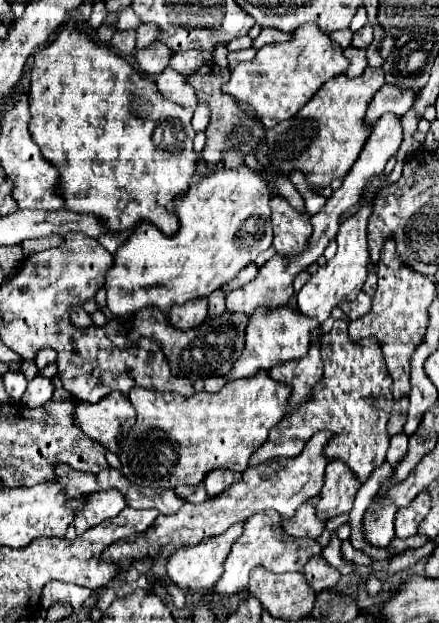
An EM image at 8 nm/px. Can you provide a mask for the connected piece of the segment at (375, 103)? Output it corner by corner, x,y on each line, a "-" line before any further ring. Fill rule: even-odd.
384,85
370,101
366,121
374,123
388,111
396,115
404,115
412,107
412,103
414,103
412,89
396,89
396,85

